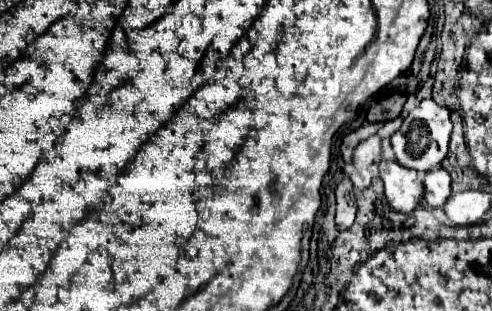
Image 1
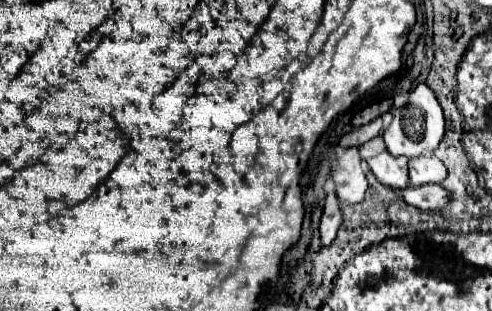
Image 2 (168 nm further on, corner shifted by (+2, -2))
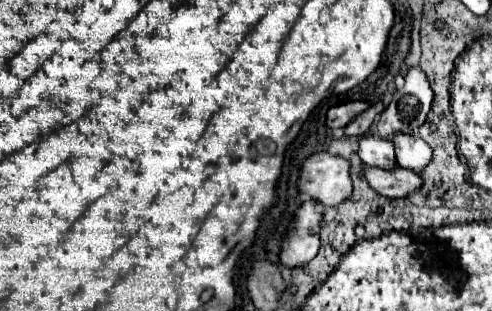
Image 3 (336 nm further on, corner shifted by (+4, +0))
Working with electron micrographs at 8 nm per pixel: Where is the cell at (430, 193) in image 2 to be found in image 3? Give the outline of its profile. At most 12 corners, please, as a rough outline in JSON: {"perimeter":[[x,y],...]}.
{"perimeter":[[362,166],[372,190],[404,198],[422,184],[418,172]]}

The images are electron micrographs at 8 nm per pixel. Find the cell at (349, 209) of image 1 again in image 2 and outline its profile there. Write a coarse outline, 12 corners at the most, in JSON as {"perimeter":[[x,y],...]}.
{"perimeter":[[336,192],[326,196],[320,238],[332,244],[342,226],[342,208]]}

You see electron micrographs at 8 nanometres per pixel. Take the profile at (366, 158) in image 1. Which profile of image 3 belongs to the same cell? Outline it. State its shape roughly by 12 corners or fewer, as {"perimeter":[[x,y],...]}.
{"perimeter":[[316,152],[296,188],[324,208],[352,192],[346,158]]}

